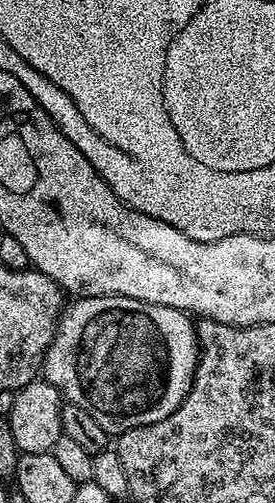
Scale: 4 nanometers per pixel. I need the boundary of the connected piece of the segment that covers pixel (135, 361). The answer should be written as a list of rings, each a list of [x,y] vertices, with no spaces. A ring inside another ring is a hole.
[[[90,295],[74,298],[72,302],[62,310],[57,332],[45,354],[45,382],[55,385],[68,402],[79,405],[79,409],[87,409],[87,413],[110,433],[171,417],[187,397],[195,377],[199,348],[194,320],[174,307],[144,303],[122,295]]]

